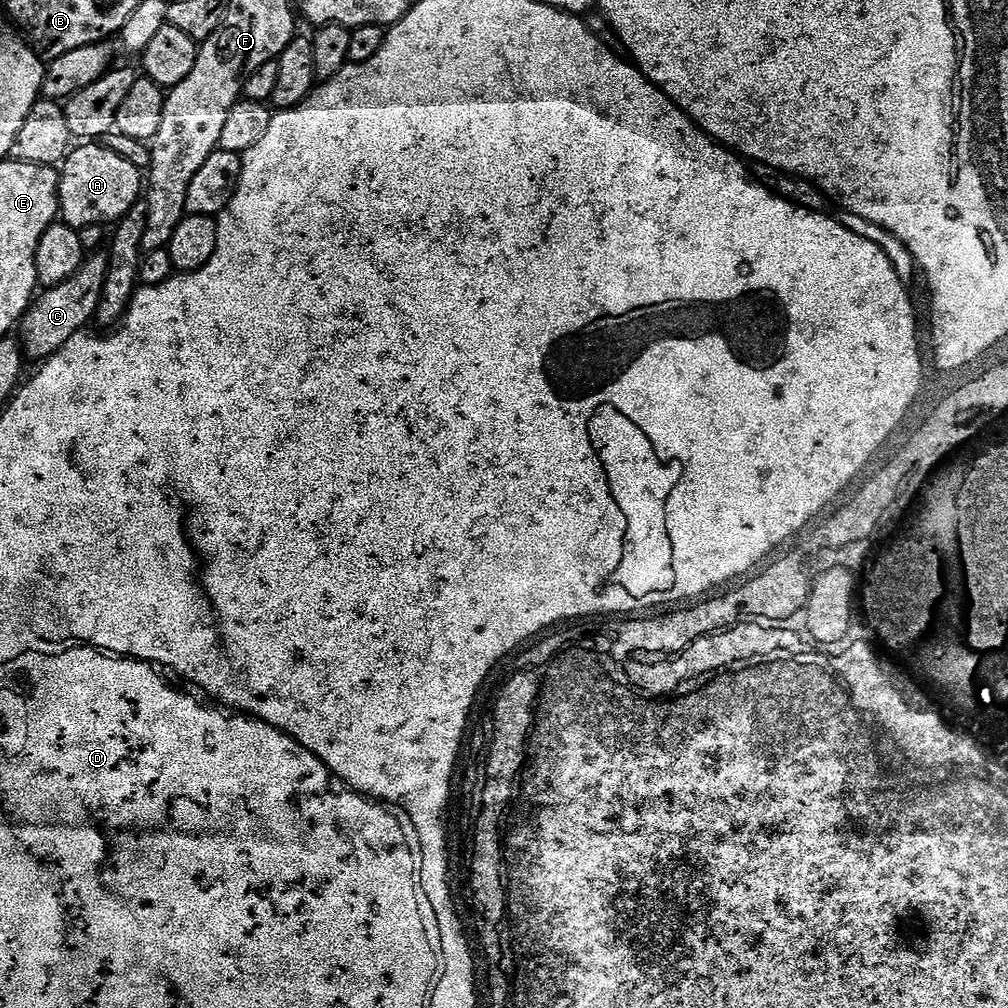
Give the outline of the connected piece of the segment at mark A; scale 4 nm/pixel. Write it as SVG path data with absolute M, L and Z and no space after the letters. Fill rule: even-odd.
M84 142L73 147L62 161L60 173L60 210L63 223L77 230L95 224L119 222L142 196L142 172L122 154L114 154L100 142Z

